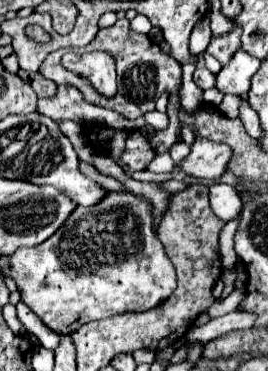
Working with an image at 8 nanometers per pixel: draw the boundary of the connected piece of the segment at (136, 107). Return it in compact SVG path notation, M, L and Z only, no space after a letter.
M118 19L116 27L112 27L108 31L98 31L98 35L84 48L89 51L106 51L106 53L110 53L114 57L116 71L118 71L118 95L116 95L116 99L104 99L102 95L96 95L96 91L92 91L92 87L88 87L88 83L84 83L84 79L80 79L78 75L72 75L70 71L64 71L64 67L60 65L62 49L58 49L58 51L48 55L48 59L40 67L40 73L46 79L54 81L56 85L72 85L72 87L76 87L84 95L84 99L88 103L118 111L120 115L144 115L148 111L154 111L156 99L164 91L180 87L180 77L182 77L180 63L176 63L172 57L166 57L160 51L158 43L154 43L148 35L134 33L130 29L128 19Z

